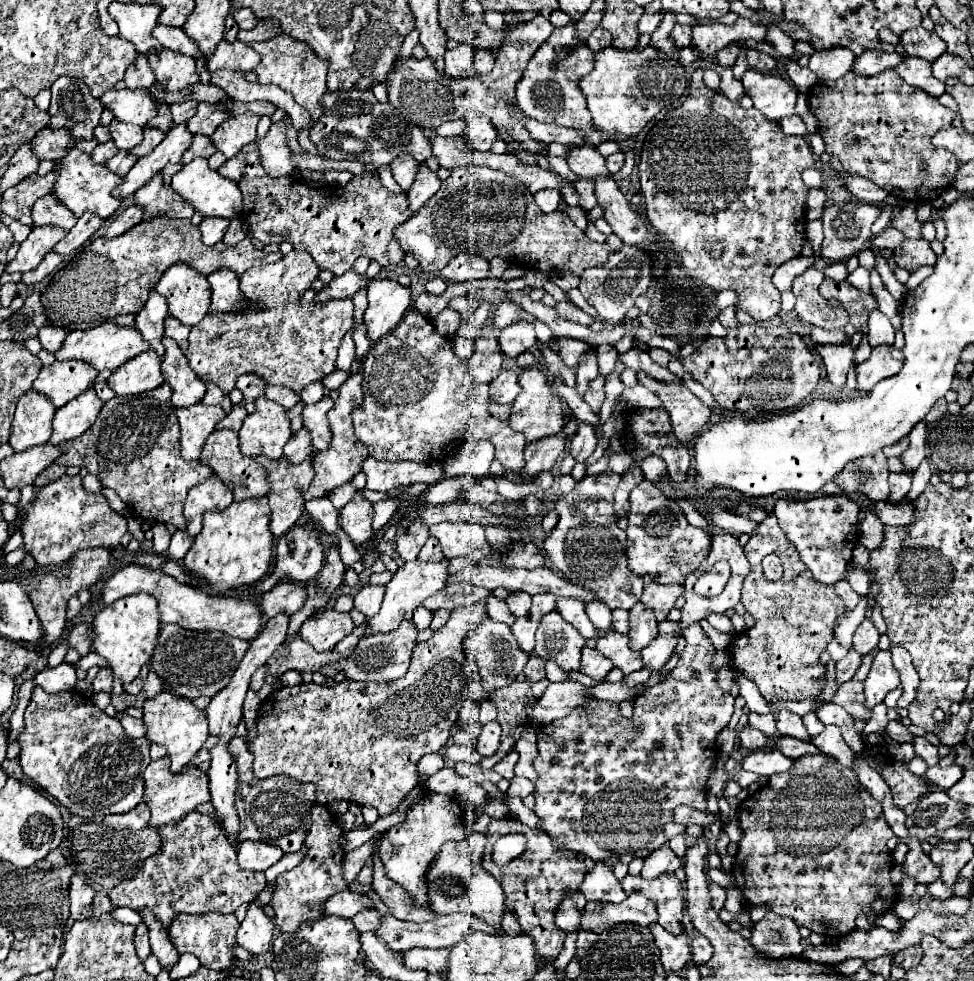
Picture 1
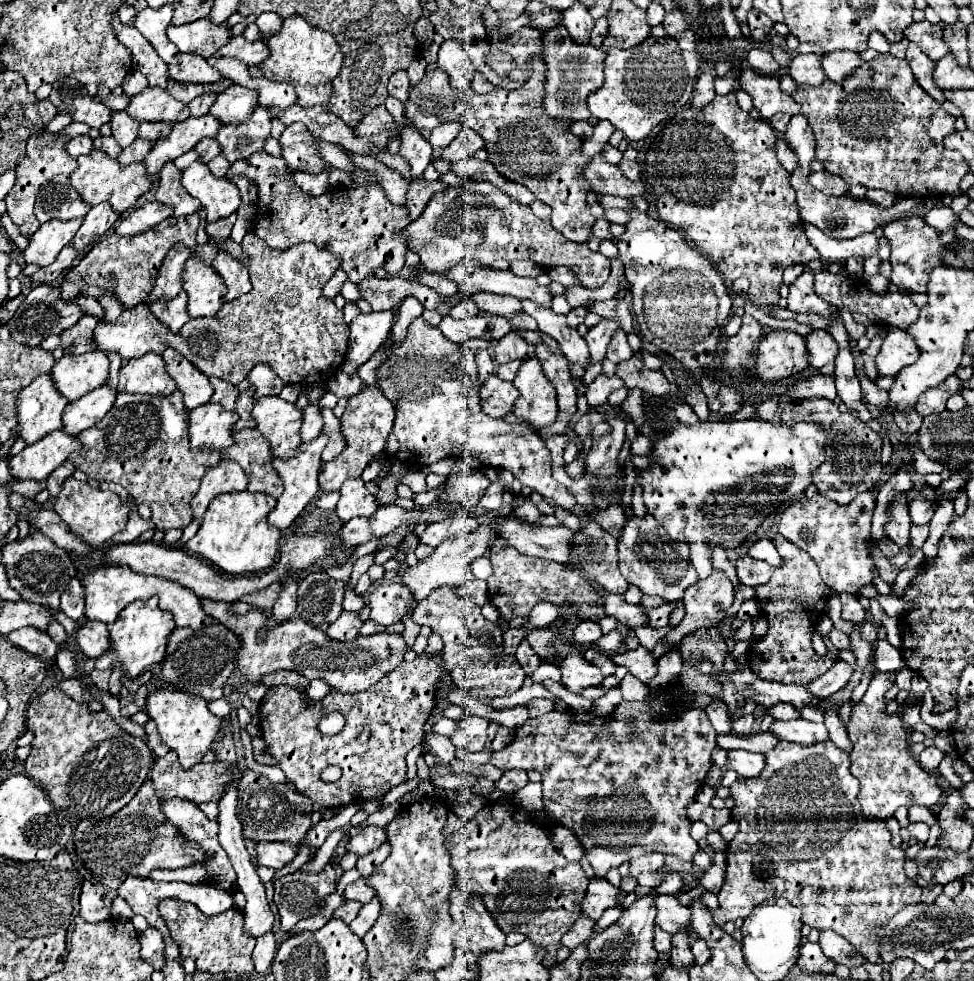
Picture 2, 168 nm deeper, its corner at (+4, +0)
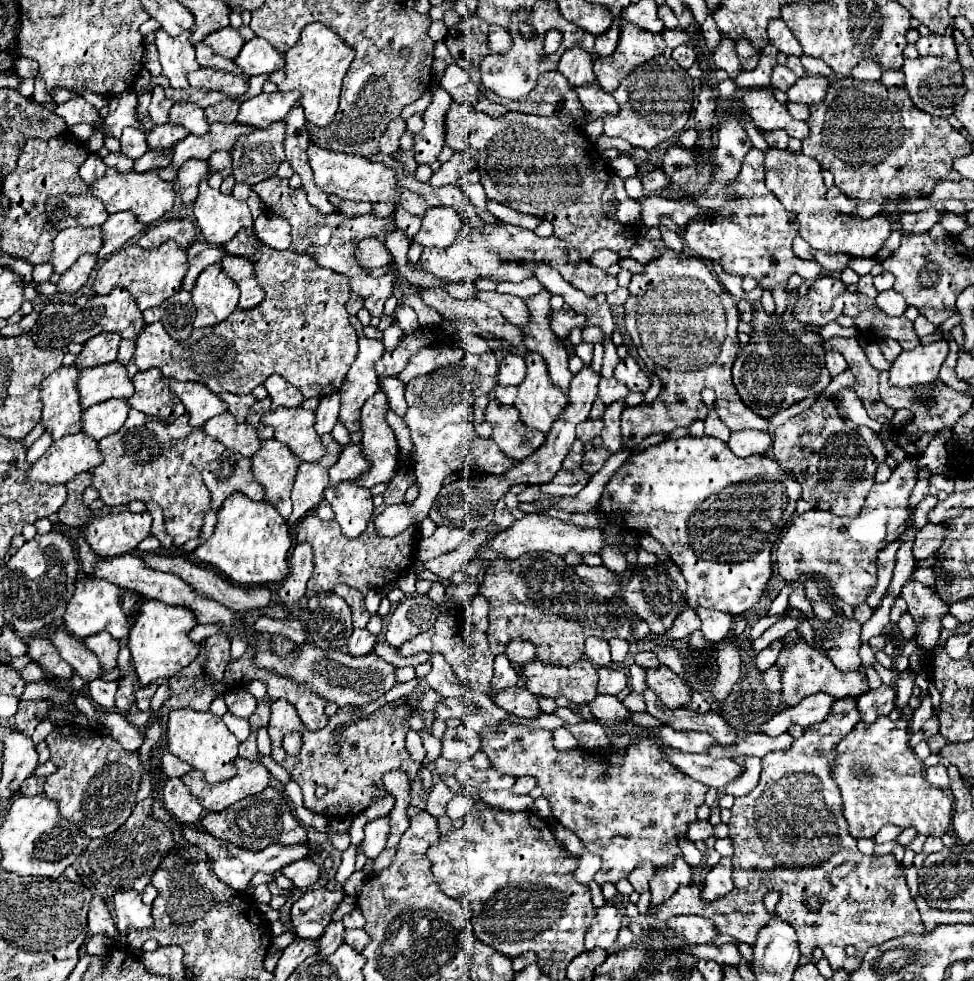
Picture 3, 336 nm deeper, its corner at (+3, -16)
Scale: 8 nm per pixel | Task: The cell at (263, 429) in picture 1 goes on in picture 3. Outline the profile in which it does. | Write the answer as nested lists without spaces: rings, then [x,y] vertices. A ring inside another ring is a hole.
[[[278,408],[260,420],[264,426],[274,428],[274,438],[288,444],[300,462],[316,462],[324,456],[320,436],[314,430],[314,412],[304,408]]]

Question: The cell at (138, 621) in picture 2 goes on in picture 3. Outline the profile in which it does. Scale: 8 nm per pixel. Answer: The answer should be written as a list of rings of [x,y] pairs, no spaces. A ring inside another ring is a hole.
[[[148,600],[140,606],[140,616],[130,628],[128,648],[132,652],[138,684],[142,688],[158,678],[172,678],[198,656],[198,644],[188,638],[188,630],[194,624],[196,618],[188,608],[168,606],[158,600]]]

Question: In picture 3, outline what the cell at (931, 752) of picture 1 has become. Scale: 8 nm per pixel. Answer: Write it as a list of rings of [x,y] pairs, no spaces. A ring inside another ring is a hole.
[[[930,766],[926,768],[926,780],[936,786],[936,788],[948,788],[950,780],[948,780],[948,774],[946,774],[946,768],[944,766]]]

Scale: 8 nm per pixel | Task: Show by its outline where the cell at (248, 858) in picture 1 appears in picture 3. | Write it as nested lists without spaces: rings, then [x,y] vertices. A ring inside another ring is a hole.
[[[296,860],[296,864],[286,864],[280,874],[284,874],[286,878],[292,880],[292,884],[296,888],[308,888],[312,884],[316,884],[316,880],[320,878],[320,866],[312,860]]]

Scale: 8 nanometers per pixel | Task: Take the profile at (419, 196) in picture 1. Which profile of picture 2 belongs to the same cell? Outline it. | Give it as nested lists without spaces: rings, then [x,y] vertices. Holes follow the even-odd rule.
[[[419,178],[419,180],[411,182],[409,192],[407,192],[407,204],[405,204],[407,210],[409,210],[409,214],[411,214],[411,218],[417,220],[417,218],[423,214],[425,206],[429,204],[431,196],[437,194],[437,192],[443,192],[445,188],[447,188],[447,186],[445,186],[441,180],[427,182],[427,180]]]

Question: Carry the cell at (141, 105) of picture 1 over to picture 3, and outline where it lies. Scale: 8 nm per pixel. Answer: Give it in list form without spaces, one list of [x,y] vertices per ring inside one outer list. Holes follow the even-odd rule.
[[[174,104],[168,112],[168,122],[184,126],[190,134],[196,136],[208,132],[208,122],[204,120],[204,112],[196,104]]]

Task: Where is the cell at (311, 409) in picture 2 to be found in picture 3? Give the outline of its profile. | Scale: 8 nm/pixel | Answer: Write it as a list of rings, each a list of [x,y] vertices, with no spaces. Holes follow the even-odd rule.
[[[330,394],[320,400],[320,406],[316,408],[316,432],[322,436],[330,432],[338,420],[338,410],[340,410],[340,396]]]

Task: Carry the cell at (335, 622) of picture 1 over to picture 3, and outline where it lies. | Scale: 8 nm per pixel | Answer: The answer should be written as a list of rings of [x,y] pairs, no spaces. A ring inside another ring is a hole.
[[[354,630],[352,636],[346,642],[348,654],[352,654],[352,656],[364,656],[364,654],[372,652],[372,646],[374,646],[376,640],[378,638],[374,634],[370,634],[368,630]]]

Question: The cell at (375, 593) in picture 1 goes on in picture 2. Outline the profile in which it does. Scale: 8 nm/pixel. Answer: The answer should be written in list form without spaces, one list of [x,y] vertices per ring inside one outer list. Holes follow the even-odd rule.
[[[399,582],[381,584],[369,594],[371,620],[383,626],[391,626],[401,622],[405,616],[413,614],[417,602],[413,594]]]

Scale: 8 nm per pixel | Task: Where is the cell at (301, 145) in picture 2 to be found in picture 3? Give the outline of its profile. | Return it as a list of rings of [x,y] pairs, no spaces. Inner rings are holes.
[[[316,144],[308,146],[308,164],[314,172],[316,186],[326,194],[336,194],[346,200],[366,202],[394,202],[396,200],[396,176],[390,168],[380,162],[368,162],[364,156],[348,156],[344,152],[332,152]]]

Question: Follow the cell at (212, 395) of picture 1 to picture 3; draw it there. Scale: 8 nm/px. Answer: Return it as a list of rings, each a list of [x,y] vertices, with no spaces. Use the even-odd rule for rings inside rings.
[[[220,394],[220,398],[226,402],[228,412],[236,418],[236,422],[244,422],[246,420],[246,412],[248,408],[256,402],[252,394],[248,396],[236,396],[236,394]]]

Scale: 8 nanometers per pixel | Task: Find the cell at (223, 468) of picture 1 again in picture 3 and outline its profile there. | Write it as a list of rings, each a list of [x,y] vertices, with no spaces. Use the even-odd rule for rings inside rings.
[[[264,440],[260,450],[250,458],[250,472],[264,488],[264,500],[284,518],[292,514],[292,484],[300,460],[278,440]]]

